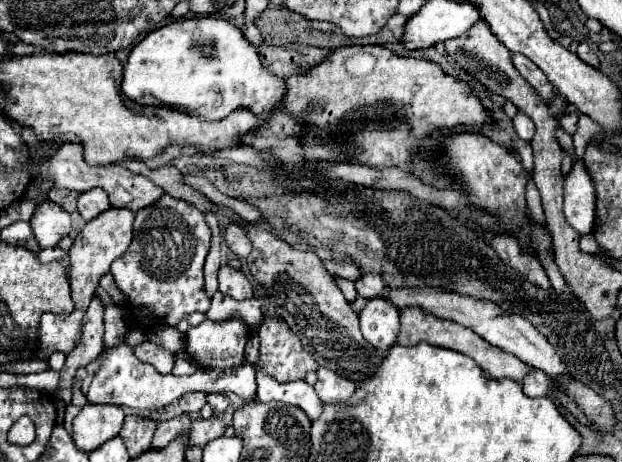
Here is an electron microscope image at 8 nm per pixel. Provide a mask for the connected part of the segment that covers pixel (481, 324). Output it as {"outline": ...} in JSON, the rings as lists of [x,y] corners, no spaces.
{"outline":[[[398,288],[398,290],[388,290],[388,300],[402,308],[402,306],[410,306],[410,304],[416,304],[420,306],[424,312],[432,312],[436,316],[442,316],[446,320],[452,320],[456,324],[462,324],[462,326],[468,326],[472,328],[476,334],[480,334],[488,344],[508,352],[508,354],[516,354],[524,364],[536,368],[536,370],[542,370],[546,372],[548,376],[552,376],[552,392],[550,392],[550,398],[558,400],[580,424],[584,426],[590,426],[594,428],[594,424],[590,420],[586,420],[584,412],[578,408],[576,400],[572,400],[572,396],[564,390],[564,386],[560,384],[560,376],[572,376],[566,368],[566,364],[560,360],[560,356],[556,354],[556,350],[552,348],[552,344],[528,322],[524,320],[522,316],[516,316],[516,314],[510,314],[510,312],[504,312],[500,306],[492,304],[492,302],[482,302],[482,300],[476,300],[476,298],[468,298],[468,296],[460,296],[456,292],[446,292],[446,290],[434,290],[434,288],[422,288],[422,292],[410,292],[408,288]]]}

